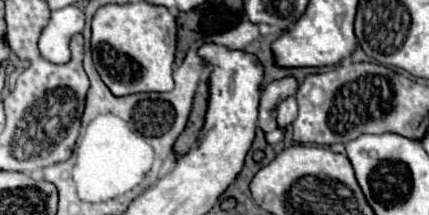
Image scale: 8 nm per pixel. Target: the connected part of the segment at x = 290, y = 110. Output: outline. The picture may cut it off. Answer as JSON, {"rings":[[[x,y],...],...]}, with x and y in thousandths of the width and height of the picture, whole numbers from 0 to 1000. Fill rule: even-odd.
{"rings":[[[669,456],[655,474],[650,521],[646,521],[646,586],[669,605],[674,577],[683,577],[683,558],[692,549],[692,474],[688,456]]]}

